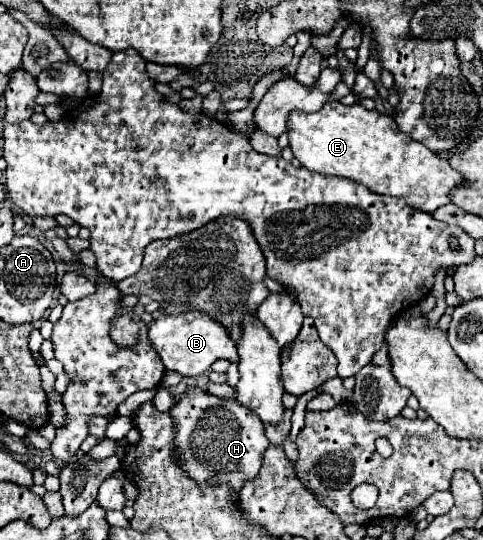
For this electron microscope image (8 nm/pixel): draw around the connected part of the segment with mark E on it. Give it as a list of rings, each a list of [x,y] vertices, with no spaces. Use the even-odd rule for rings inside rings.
[[[325,102],[313,114],[291,112],[287,136],[295,158],[305,168],[327,176],[349,178],[375,194],[403,198],[411,208],[423,212],[435,212],[439,206],[449,204],[449,190],[461,184],[459,172],[445,158],[409,140],[391,116],[365,110],[361,104],[343,106],[341,102]]]

